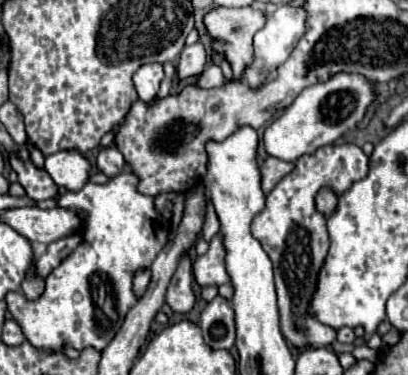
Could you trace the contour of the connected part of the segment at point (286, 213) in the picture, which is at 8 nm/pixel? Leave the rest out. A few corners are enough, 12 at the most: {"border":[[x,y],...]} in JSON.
{"border":[[356,145],[302,155],[252,235],[274,263],[284,337],[326,347],[306,315],[328,253],[318,189],[368,173]]}

